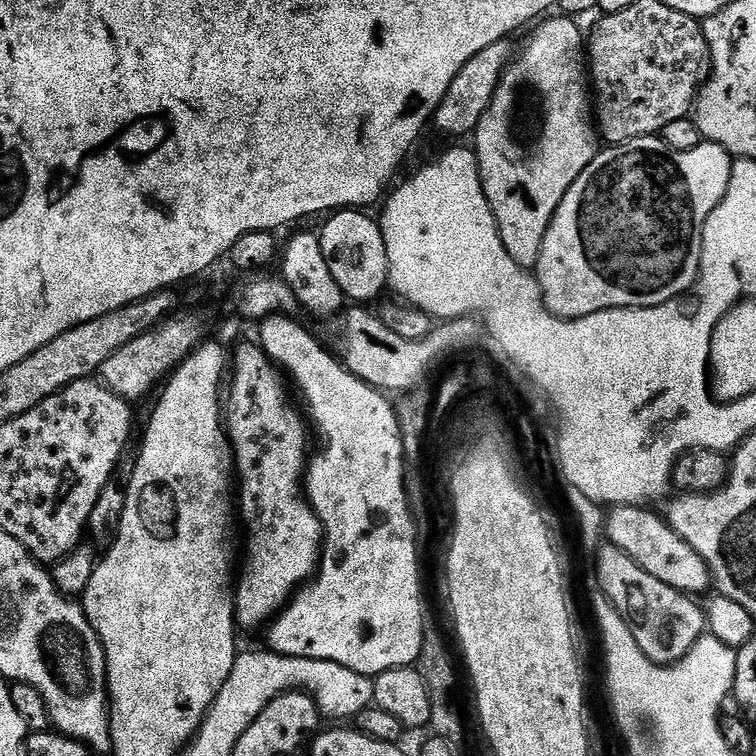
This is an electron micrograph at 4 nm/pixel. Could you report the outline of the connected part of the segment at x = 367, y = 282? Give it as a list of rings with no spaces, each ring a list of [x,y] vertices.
[[[340,210],[329,215],[324,229],[319,229],[318,235],[322,242],[322,254],[326,254],[326,266],[330,266],[330,274],[334,274],[334,282],[342,290],[342,294],[352,302],[368,302],[379,294],[383,288],[389,287],[388,259],[386,258],[386,242],[382,238],[382,230],[375,219],[360,210]]]

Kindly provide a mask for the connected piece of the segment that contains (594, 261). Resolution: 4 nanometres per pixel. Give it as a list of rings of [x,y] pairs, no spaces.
[[[647,136],[646,138],[634,138],[625,144],[614,144],[597,151],[590,166],[586,166],[586,170],[582,170],[582,174],[578,174],[574,186],[570,186],[570,190],[562,198],[552,219],[552,224],[548,228],[546,238],[542,242],[540,260],[534,269],[534,275],[540,282],[540,294],[544,297],[544,304],[555,316],[560,316],[564,320],[577,320],[607,308],[653,308],[659,304],[665,304],[668,300],[673,300],[676,296],[683,296],[696,281],[702,258],[704,223],[728,192],[734,160],[725,148],[707,142],[702,142],[694,150],[668,152],[667,154],[661,151],[660,147],[659,136]]]

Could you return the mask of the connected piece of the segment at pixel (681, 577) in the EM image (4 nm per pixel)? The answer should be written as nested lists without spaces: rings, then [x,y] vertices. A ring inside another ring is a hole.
[[[618,504],[611,510],[613,512],[609,516],[607,514],[603,521],[603,531],[606,533],[607,543],[622,550],[622,554],[634,558],[634,562],[638,562],[638,566],[642,566],[642,570],[646,570],[646,574],[654,574],[654,578],[658,578],[658,582],[666,582],[666,586],[685,594],[697,594],[696,592],[704,592],[707,588],[713,587],[712,576],[708,572],[706,562],[668,525],[661,515],[660,517],[655,516],[654,513],[647,512],[649,510],[647,507],[639,504]]]

